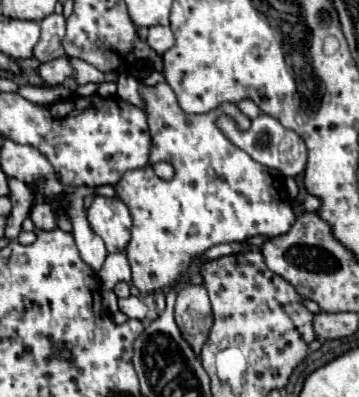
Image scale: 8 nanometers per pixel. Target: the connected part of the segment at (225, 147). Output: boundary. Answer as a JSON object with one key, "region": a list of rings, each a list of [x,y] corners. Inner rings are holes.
{"region":[[[158,82],[152,88],[140,84],[140,94],[148,106],[146,116],[148,116],[148,126],[152,134],[150,166],[126,172],[122,180],[114,186],[114,190],[116,190],[116,196],[128,206],[134,222],[132,238],[128,242],[126,254],[132,266],[132,284],[142,294],[168,290],[188,270],[194,256],[206,252],[216,244],[242,242],[252,236],[268,236],[268,238],[282,236],[282,232],[288,232],[292,228],[296,214],[292,212],[292,206],[290,206],[290,196],[286,192],[284,176],[254,162],[246,152],[234,146],[216,124],[220,116],[230,116],[236,120],[240,130],[248,130],[250,118],[246,118],[236,104],[226,102],[212,112],[192,116],[178,106],[176,94],[166,82]],[[156,162],[172,164],[174,168],[172,180],[162,180],[154,174],[152,164]]]}

